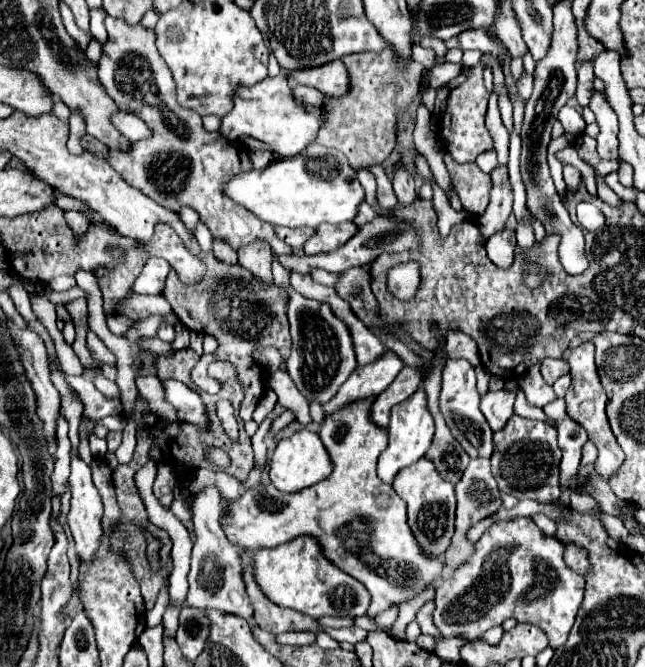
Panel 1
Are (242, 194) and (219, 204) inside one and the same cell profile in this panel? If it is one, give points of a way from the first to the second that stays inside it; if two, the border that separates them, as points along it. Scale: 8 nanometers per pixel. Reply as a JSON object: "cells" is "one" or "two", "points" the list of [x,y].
{"cells":"two","points":[[253,169],[250,172],[237,174],[228,182],[225,182],[223,184],[223,192],[231,200],[234,200],[235,204],[250,210],[257,218]]}

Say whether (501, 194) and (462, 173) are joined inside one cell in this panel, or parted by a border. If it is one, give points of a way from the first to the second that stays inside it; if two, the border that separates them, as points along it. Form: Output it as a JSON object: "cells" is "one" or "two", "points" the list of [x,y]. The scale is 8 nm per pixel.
{"cells":"two","points":[[475,217],[484,214],[484,211],[487,209],[488,203],[490,203],[490,193],[492,190],[492,180],[490,175]]}

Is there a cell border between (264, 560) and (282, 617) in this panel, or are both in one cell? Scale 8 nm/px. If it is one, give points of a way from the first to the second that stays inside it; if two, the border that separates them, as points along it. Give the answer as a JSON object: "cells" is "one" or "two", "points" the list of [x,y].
{"cells":"two","points":[[249,554],[252,558],[255,582],[257,582],[257,586],[273,604],[281,608],[296,610],[298,613],[302,612],[313,620],[318,620]]}

